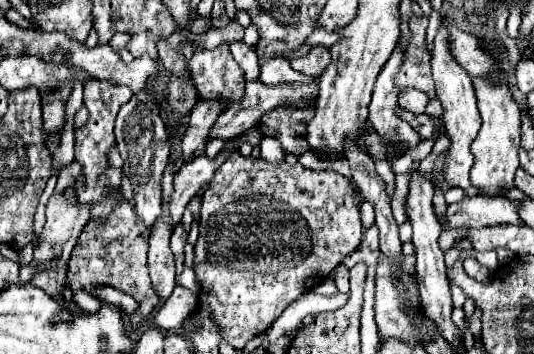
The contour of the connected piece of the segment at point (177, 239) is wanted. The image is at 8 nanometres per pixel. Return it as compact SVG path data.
M177 226L173 230L173 236L171 236L171 250L173 250L173 256L175 256L175 268L177 268L177 276L183 272L185 264L183 264L183 246L187 242L187 232Z

